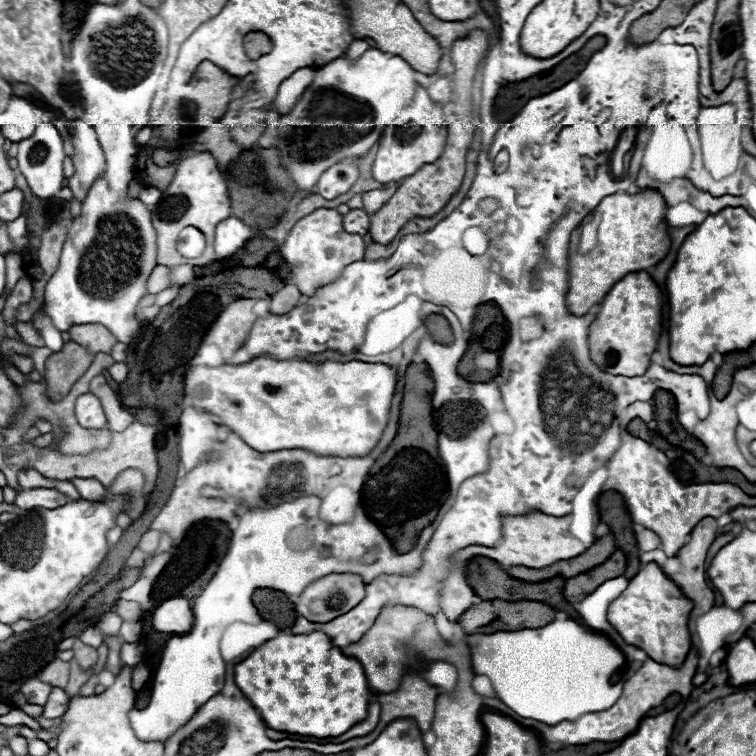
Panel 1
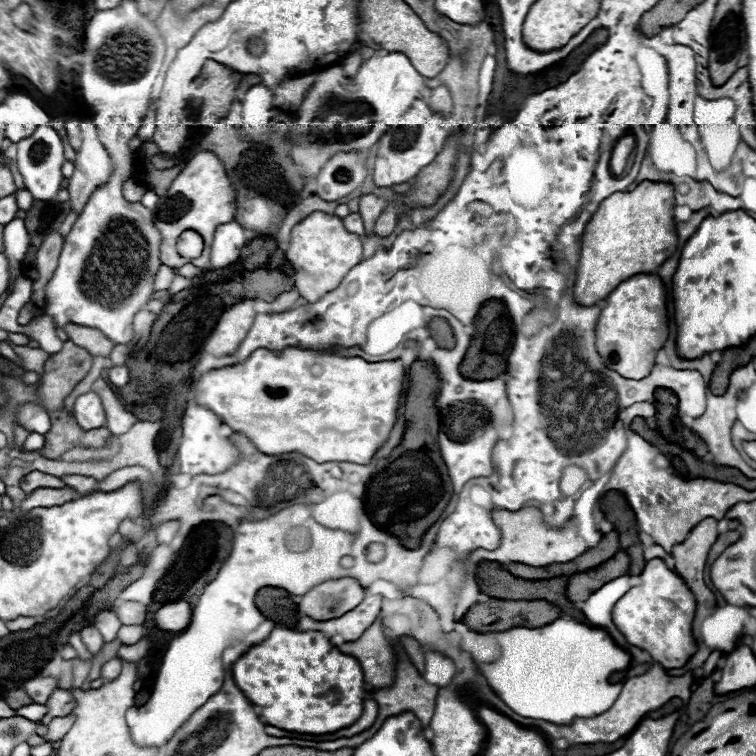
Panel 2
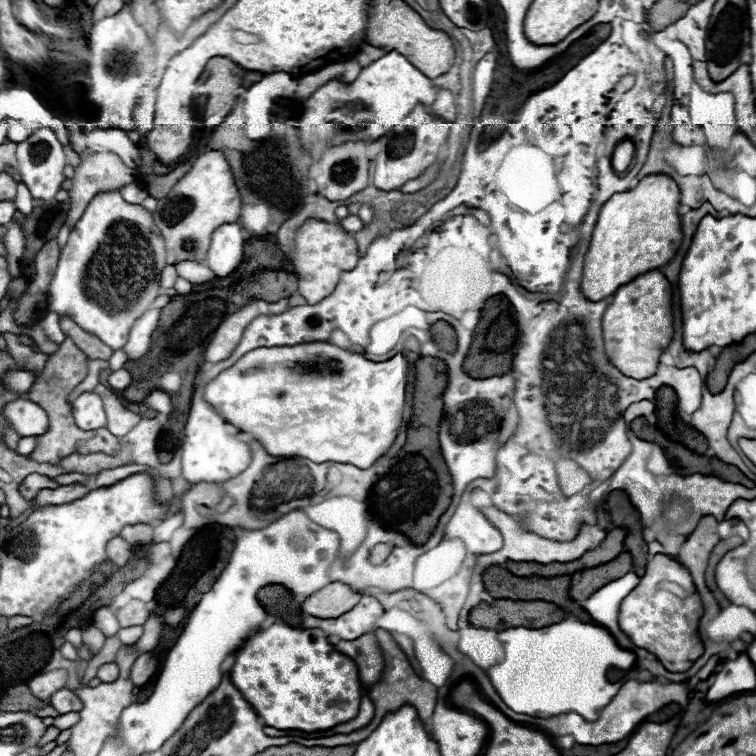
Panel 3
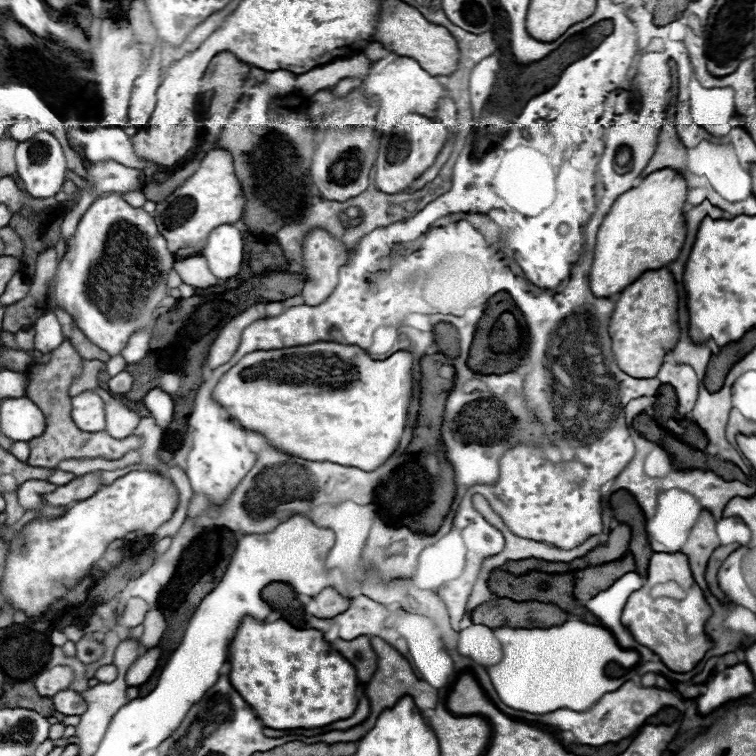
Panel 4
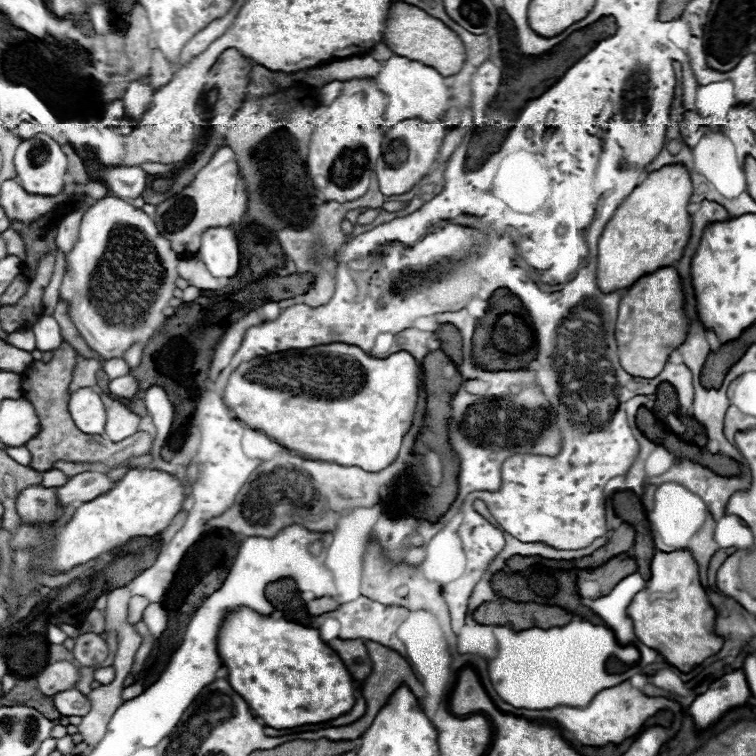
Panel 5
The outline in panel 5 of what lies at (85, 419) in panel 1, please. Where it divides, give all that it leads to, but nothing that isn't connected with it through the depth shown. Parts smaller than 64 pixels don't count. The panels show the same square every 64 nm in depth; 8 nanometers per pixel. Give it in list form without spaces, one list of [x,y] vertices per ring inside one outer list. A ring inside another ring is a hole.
[[[80,388],[70,396],[70,414],[74,424],[86,434],[104,434],[106,410],[92,388]]]

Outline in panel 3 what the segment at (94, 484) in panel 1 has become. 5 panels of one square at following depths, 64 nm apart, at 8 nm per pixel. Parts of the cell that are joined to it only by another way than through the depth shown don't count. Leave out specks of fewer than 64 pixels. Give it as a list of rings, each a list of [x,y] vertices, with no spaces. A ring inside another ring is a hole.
[[[72,472],[72,474],[60,474],[54,480],[58,484],[88,484],[88,478],[82,476],[82,474],[76,474],[76,472]]]

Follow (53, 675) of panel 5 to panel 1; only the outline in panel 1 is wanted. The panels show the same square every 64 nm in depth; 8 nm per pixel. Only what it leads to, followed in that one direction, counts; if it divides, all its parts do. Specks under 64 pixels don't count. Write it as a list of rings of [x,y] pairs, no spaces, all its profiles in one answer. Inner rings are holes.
[[[32,678],[32,680],[28,680],[28,682],[22,684],[20,692],[26,696],[26,702],[28,704],[44,706],[46,700],[48,700],[48,696],[50,696],[50,692],[52,692],[52,686],[46,684],[46,682],[40,682],[36,678]]]

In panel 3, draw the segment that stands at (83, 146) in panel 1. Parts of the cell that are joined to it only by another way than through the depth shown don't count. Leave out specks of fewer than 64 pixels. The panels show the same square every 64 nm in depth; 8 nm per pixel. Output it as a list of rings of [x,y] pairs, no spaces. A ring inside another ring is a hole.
[[[82,152],[80,164],[74,170],[70,188],[70,212],[68,224],[74,226],[88,202],[98,194],[112,188],[122,188],[136,180],[136,170],[120,162],[112,152]]]

